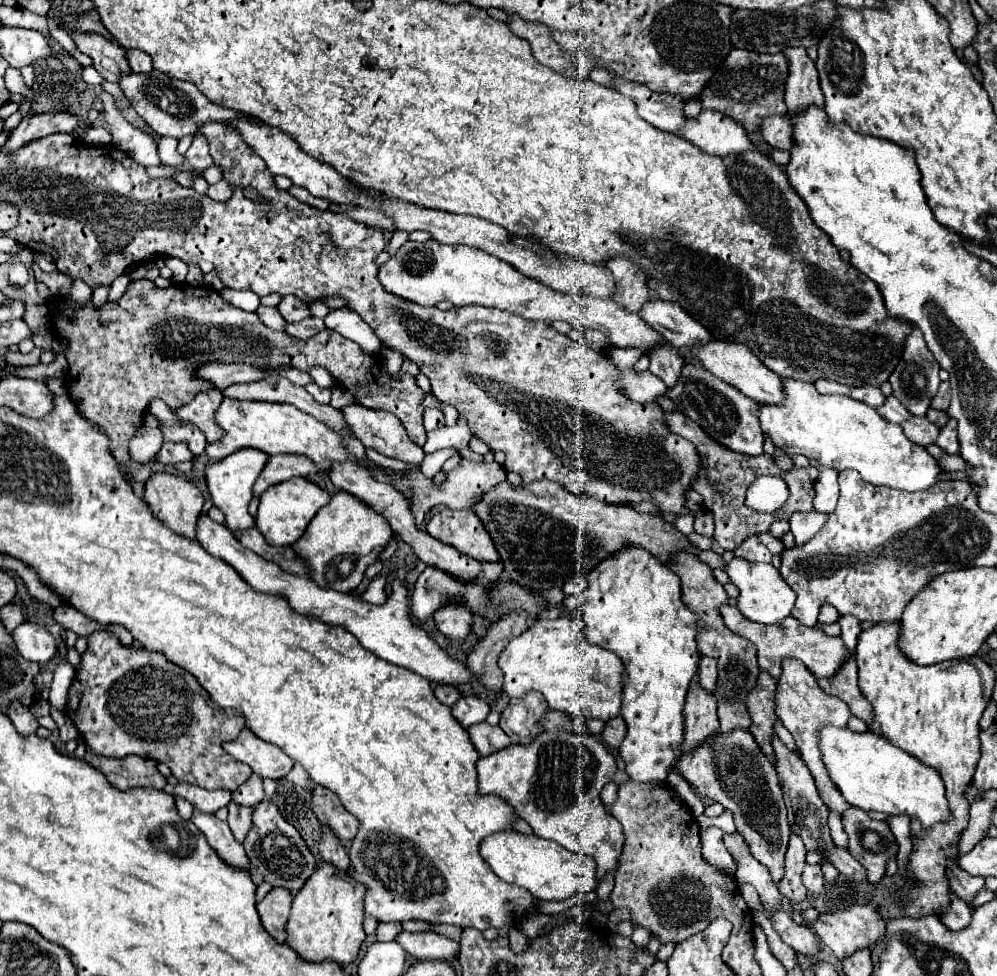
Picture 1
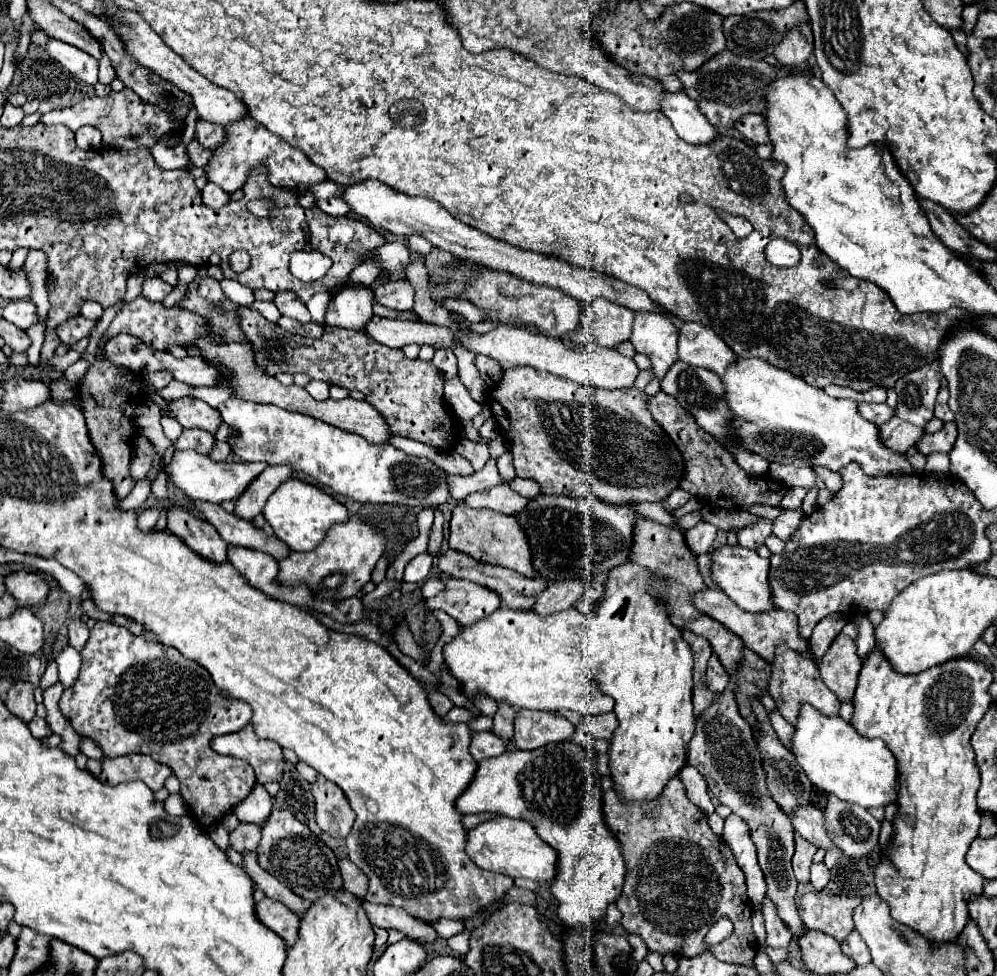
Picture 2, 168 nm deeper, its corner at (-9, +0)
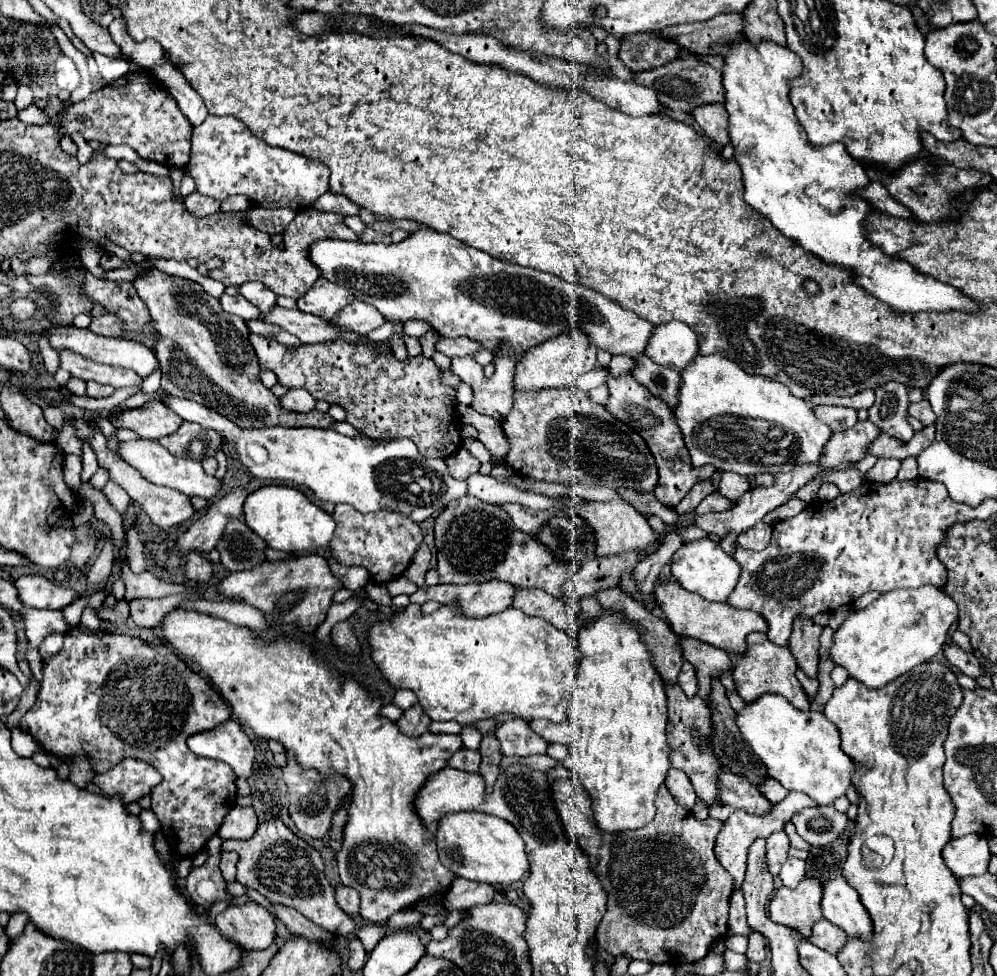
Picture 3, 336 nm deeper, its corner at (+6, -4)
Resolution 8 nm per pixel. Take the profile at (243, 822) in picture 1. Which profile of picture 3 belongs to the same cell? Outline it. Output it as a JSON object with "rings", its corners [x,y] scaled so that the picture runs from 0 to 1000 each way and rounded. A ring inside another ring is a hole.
{"rings":[[[223,873],[221,891],[223,891],[225,902],[233,904],[237,900],[237,883],[239,883],[239,875],[237,873]]]}

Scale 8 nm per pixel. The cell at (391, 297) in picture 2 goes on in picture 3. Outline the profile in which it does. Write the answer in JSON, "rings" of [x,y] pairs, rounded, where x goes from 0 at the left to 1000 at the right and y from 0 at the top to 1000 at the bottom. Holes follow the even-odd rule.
{"rings":[[[353,307],[347,316],[341,318],[337,326],[333,326],[333,332],[341,334],[343,338],[353,338],[359,342],[369,342],[383,334],[387,328],[373,316],[373,311],[365,311],[361,307]]]}

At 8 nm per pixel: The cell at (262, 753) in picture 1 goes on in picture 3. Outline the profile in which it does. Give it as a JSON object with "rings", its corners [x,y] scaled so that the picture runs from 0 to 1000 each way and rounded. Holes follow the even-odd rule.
{"rings":[[[229,738],[215,748],[191,754],[189,766],[199,775],[217,777],[231,783],[239,797],[249,797],[255,789],[255,762],[237,738]]]}

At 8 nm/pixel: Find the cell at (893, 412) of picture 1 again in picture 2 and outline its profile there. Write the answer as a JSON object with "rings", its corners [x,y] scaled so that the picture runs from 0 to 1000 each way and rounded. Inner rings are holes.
{"rings":[[[862,412],[860,414],[860,422],[864,422],[868,430],[872,430],[872,432],[882,436],[882,434],[890,432],[892,428],[896,428],[898,420],[894,420],[890,414]]]}

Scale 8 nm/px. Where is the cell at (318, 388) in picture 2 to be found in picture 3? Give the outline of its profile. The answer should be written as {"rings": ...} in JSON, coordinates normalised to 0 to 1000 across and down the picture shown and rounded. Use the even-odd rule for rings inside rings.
{"rings":[[[295,398],[295,400],[289,400],[283,408],[281,408],[283,416],[287,420],[293,420],[293,422],[309,422],[315,418],[317,410],[313,408],[311,402],[305,402],[305,398]]]}

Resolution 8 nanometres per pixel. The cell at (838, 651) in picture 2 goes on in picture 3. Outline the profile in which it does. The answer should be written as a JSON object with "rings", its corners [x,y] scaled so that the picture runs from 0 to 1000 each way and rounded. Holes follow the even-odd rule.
{"rings":[[[804,633],[804,635],[796,637],[796,645],[792,652],[792,666],[794,666],[800,682],[812,695],[820,695],[822,650],[824,650],[824,641],[816,639],[810,633]]]}

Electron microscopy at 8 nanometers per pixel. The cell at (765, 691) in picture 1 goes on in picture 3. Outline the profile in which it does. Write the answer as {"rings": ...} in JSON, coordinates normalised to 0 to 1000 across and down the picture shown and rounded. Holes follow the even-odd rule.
{"rings":[[[684,654],[682,656],[686,666],[686,676],[696,680],[700,691],[700,713],[704,713],[708,719],[712,719],[714,709],[714,697],[722,697],[724,691],[732,689],[732,672],[724,664],[714,664],[712,660],[706,660],[698,654]]]}

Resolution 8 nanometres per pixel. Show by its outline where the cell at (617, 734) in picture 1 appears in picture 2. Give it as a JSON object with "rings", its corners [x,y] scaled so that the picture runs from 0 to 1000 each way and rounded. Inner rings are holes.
{"rings":[[[615,730],[591,734],[583,742],[577,744],[575,758],[577,760],[585,760],[587,756],[605,756],[605,758],[611,758],[613,756],[613,750],[619,746],[619,742],[621,740],[617,738],[617,732]]]}

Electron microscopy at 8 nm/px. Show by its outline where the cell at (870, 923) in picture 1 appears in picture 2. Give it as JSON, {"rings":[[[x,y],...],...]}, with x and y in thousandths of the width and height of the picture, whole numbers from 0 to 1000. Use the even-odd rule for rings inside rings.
{"rings":[[[831,912],[809,914],[803,918],[801,939],[809,951],[831,957],[844,965],[846,959],[858,951],[854,947],[854,930],[858,930],[860,924],[862,920],[858,918],[844,918]]]}

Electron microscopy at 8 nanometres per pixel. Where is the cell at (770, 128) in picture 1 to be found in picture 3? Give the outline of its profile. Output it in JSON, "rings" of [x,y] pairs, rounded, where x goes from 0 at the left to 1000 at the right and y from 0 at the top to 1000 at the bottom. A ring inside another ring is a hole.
{"rings":[[[708,107],[704,111],[696,113],[696,123],[700,129],[720,148],[728,150],[732,148],[730,139],[730,115],[722,107]]]}

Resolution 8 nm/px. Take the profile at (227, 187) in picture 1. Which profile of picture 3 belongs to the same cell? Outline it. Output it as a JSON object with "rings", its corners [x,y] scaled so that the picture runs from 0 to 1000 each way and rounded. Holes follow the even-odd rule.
{"rings":[[[231,201],[223,207],[225,217],[235,217],[235,215],[247,215],[251,213],[251,205],[247,201]]]}

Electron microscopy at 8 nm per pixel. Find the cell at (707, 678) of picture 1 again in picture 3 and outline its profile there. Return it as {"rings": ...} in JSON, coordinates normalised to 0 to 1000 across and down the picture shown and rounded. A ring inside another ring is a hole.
{"rings":[[[686,678],[684,689],[680,693],[680,701],[686,707],[688,713],[698,713],[700,711],[700,697],[698,697],[698,686],[694,684],[694,680]]]}

